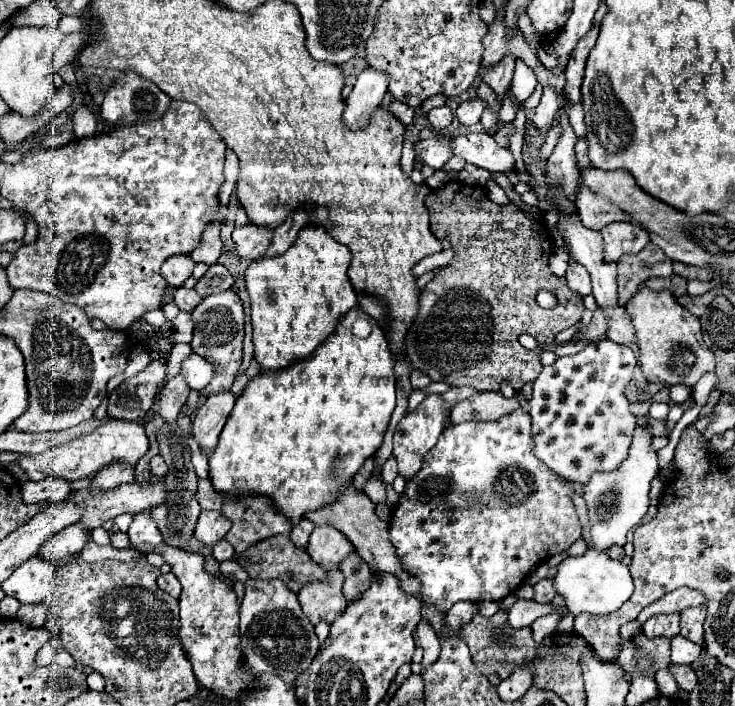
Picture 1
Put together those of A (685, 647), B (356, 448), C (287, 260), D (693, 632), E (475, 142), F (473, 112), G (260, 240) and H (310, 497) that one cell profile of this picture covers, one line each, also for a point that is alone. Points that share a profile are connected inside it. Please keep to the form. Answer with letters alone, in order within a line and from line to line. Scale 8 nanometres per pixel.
A
B H
C
D
E
F
G

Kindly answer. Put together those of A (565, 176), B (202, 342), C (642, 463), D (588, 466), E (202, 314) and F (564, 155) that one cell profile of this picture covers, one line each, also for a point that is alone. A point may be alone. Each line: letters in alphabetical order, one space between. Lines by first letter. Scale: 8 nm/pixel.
A F
B E
C
D

